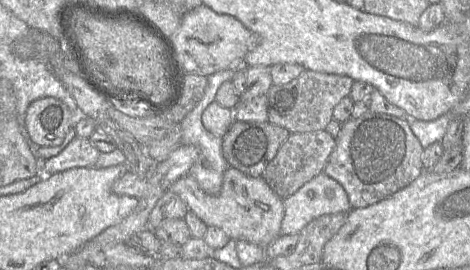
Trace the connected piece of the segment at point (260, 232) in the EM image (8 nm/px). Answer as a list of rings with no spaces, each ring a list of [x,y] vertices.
[[[230,166],[224,172],[222,187],[217,195],[205,193],[188,174],[174,181],[169,191],[179,196],[187,208],[207,226],[222,229],[230,239],[245,240],[266,248],[281,235],[281,223],[285,212],[283,199],[262,177],[249,177]]]

